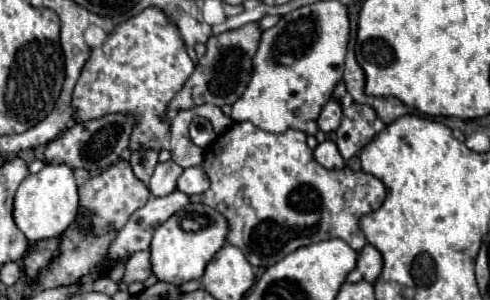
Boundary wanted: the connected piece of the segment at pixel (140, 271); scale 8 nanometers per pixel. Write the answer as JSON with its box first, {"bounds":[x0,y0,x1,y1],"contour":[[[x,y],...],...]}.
{"bounds":[123,252,151,284],"contour":[[[139,252],[133,254],[127,264],[125,264],[125,274],[123,282],[133,284],[133,282],[145,282],[151,276],[151,264],[149,264],[149,252]]]}

